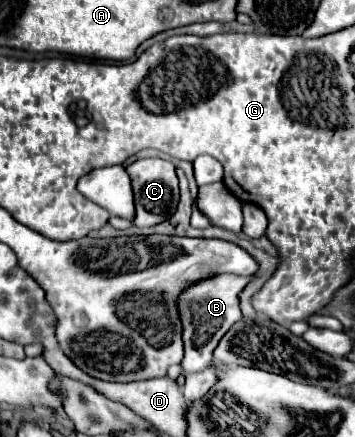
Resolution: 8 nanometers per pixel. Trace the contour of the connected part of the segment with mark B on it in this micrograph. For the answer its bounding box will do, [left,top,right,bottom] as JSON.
[178,273,254,375]

